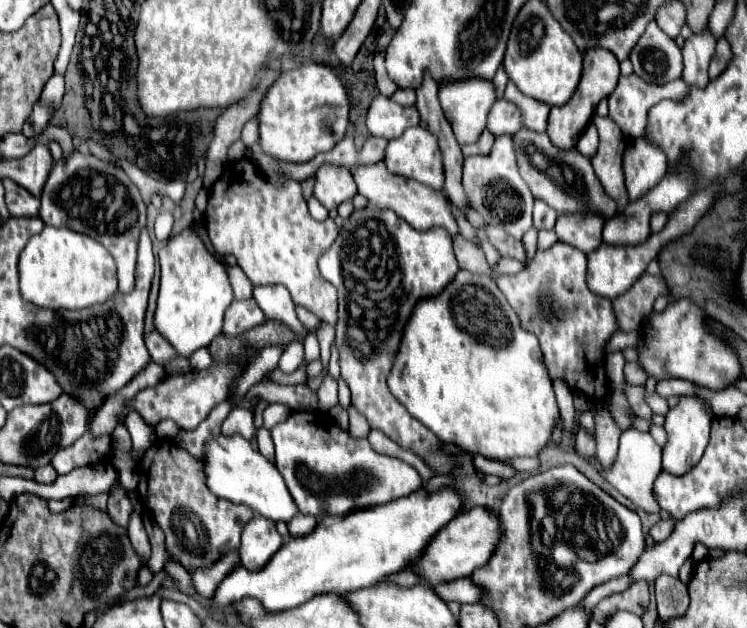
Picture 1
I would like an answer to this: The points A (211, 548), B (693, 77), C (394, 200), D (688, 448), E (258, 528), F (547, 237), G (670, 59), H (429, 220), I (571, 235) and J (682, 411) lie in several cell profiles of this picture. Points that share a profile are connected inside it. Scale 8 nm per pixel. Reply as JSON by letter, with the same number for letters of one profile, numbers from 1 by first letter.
{"A":1,"B":2,"C":3,"D":4,"E":5,"F":6,"G":7,"H":3,"I":8,"J":4}

